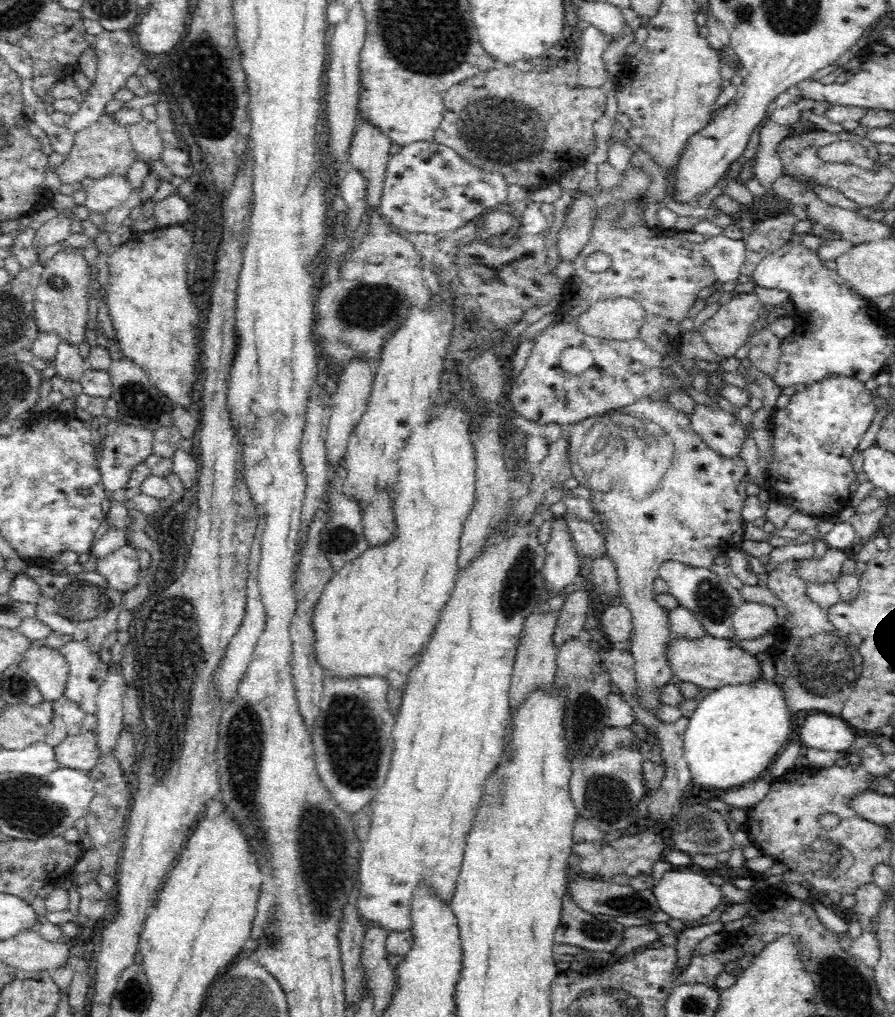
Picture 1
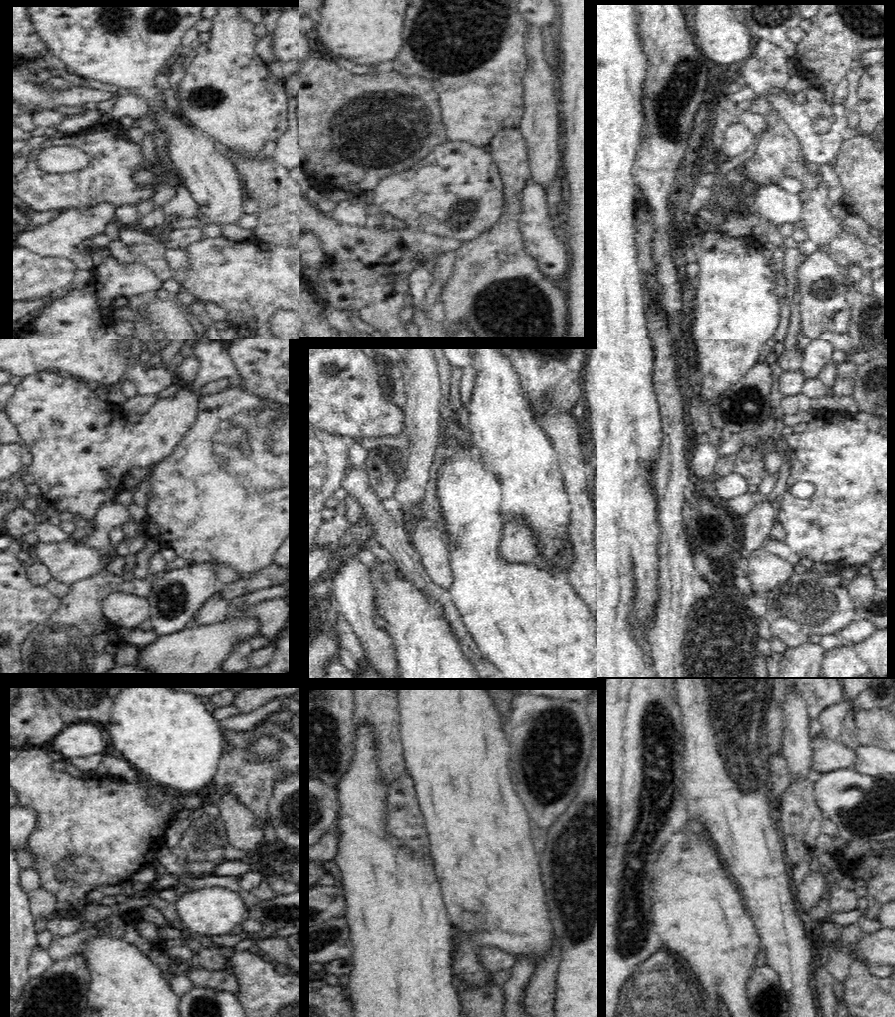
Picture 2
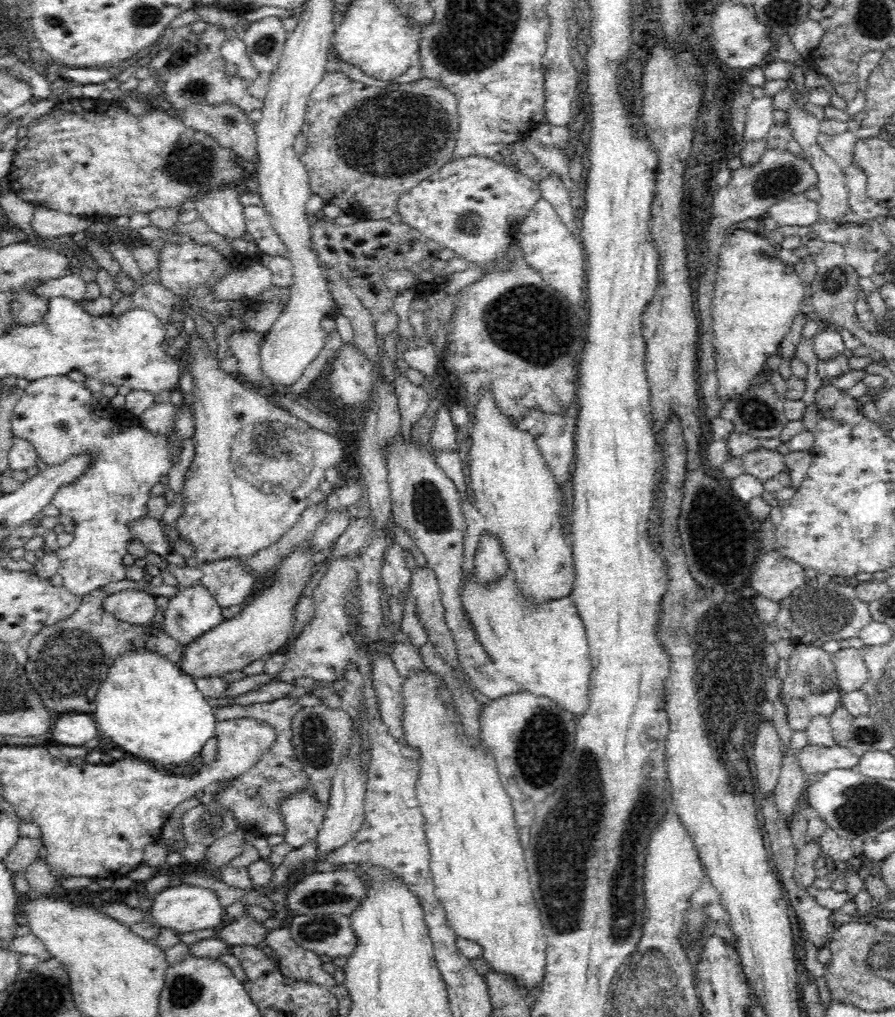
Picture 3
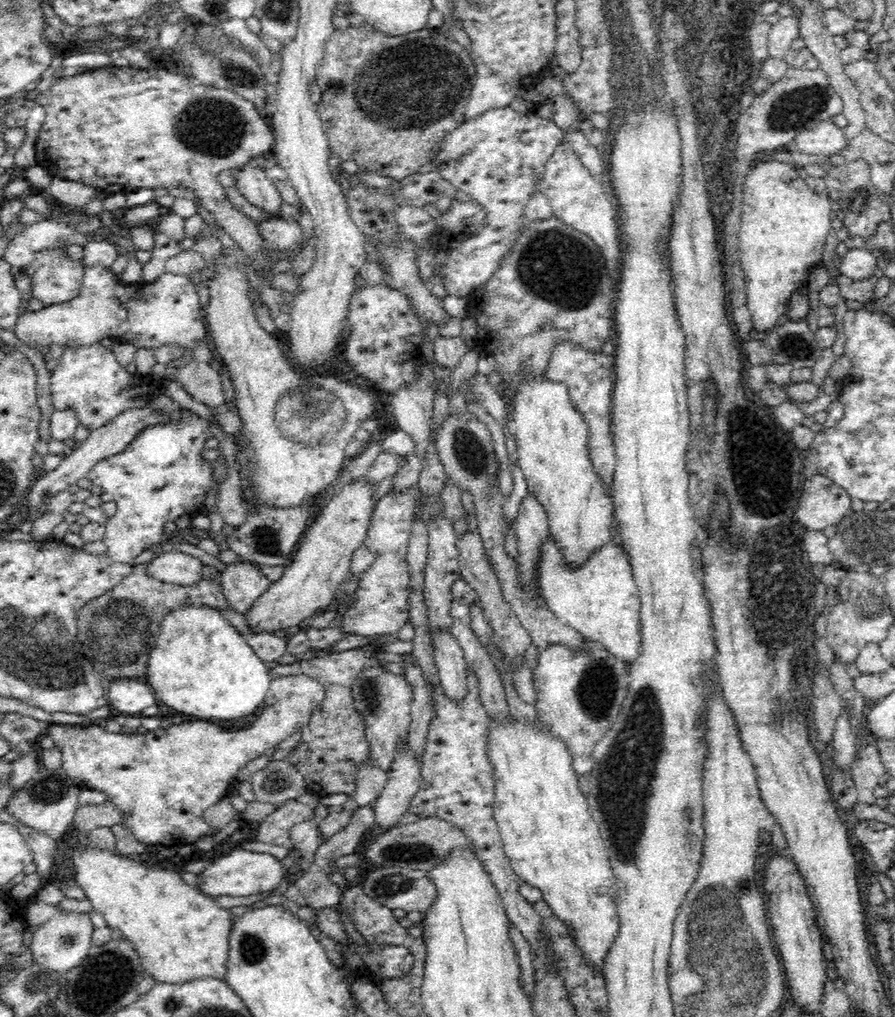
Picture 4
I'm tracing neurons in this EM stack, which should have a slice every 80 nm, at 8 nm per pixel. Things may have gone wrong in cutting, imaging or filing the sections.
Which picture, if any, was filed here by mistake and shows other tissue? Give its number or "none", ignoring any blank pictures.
none

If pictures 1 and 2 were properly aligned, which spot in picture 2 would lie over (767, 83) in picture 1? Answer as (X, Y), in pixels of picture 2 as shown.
(140, 89)

